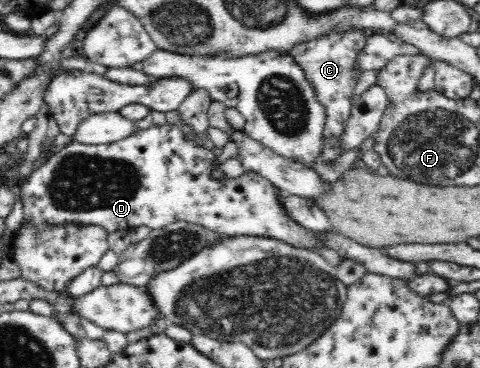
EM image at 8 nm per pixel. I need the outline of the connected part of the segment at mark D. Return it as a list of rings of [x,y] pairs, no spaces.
[[[168,123],[144,130],[137,128],[131,136],[111,144],[88,145],[71,140],[40,162],[24,181],[20,191],[23,195],[24,220],[31,224],[97,224],[107,232],[131,230],[137,226],[160,229],[183,221],[227,237],[271,237],[310,251],[328,247],[324,244],[324,236],[330,231],[315,232],[289,218],[279,204],[277,188],[264,176],[253,171],[240,171],[226,180],[211,179],[211,162],[215,158],[211,149],[186,140],[176,125]]]

